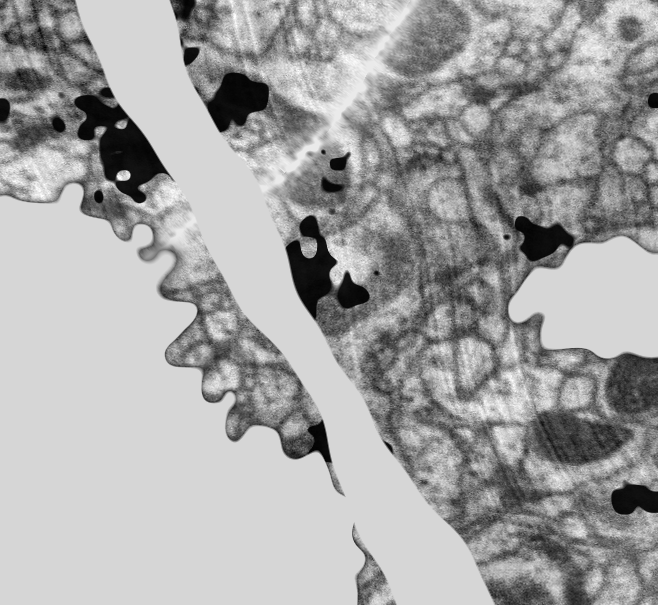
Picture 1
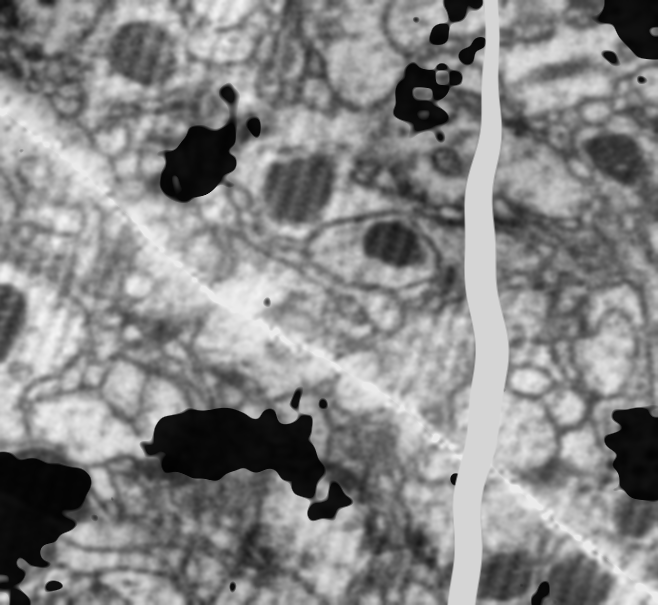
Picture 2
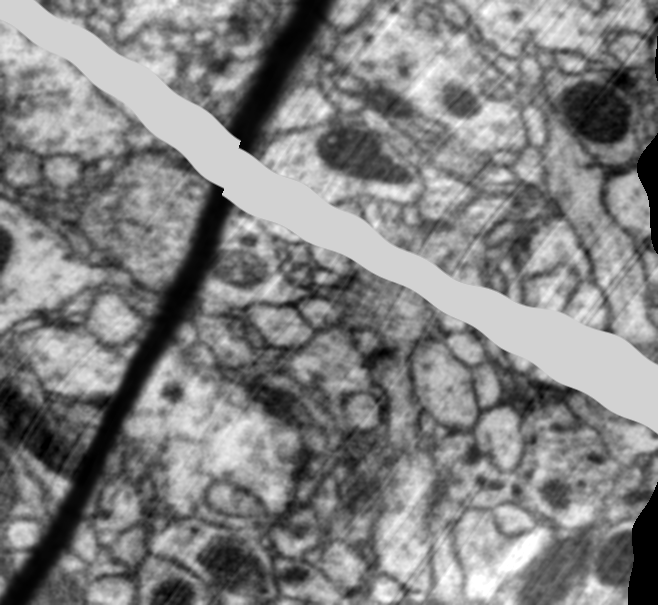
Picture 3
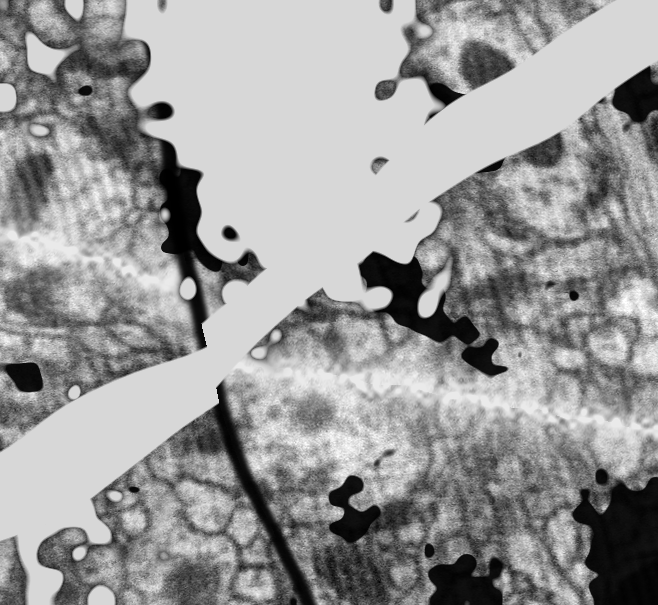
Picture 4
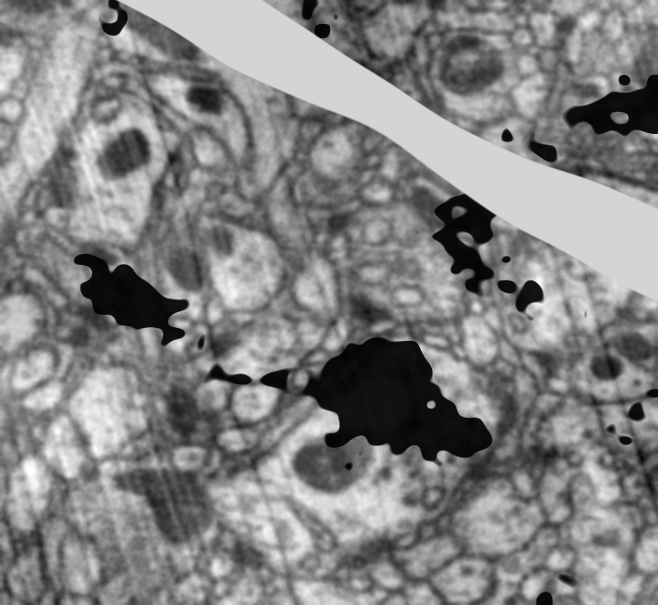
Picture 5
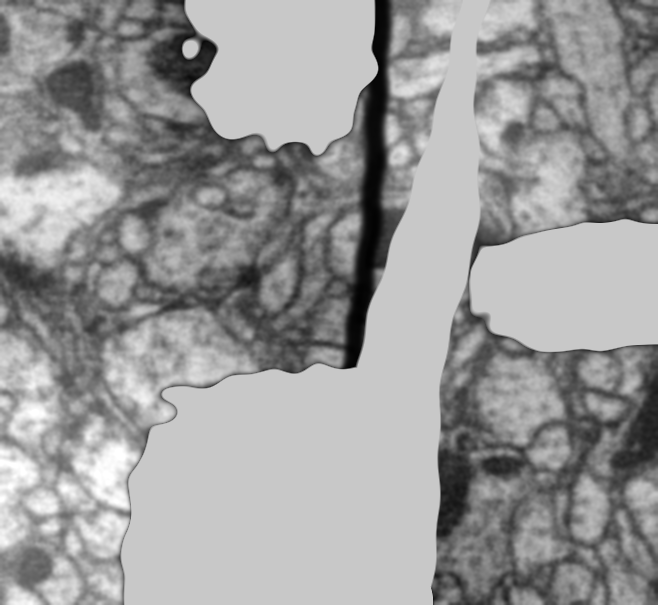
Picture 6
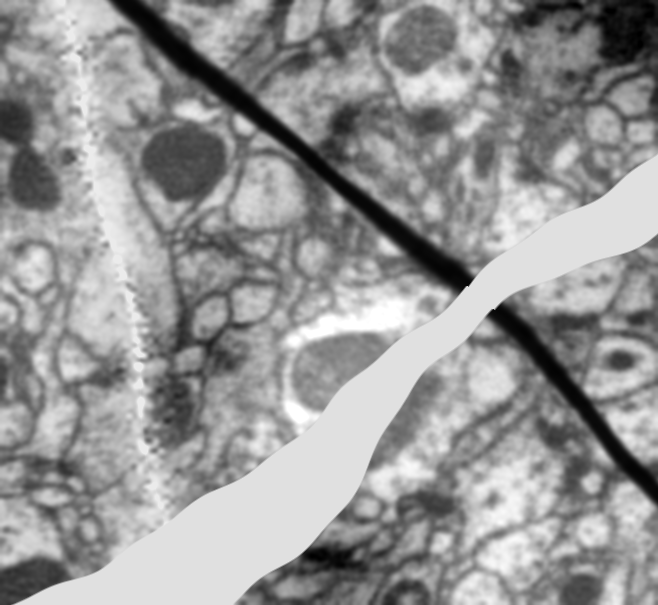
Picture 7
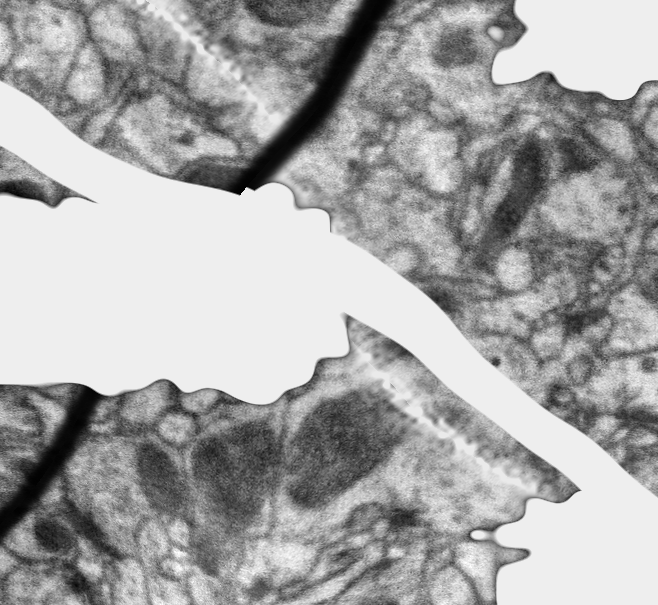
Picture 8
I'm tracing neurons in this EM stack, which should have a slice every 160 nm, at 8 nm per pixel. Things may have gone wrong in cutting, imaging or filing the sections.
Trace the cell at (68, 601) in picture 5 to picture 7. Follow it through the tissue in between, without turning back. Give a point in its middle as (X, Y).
(52, 497)

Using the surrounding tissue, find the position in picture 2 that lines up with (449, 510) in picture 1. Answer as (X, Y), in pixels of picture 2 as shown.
(190, 557)

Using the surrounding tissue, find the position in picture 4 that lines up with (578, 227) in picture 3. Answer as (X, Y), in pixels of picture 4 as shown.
(657, 275)

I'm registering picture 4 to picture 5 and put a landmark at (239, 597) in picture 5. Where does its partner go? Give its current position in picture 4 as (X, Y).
(394, 559)

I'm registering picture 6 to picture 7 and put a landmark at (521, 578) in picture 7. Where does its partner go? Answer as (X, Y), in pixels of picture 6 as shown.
(102, 557)

